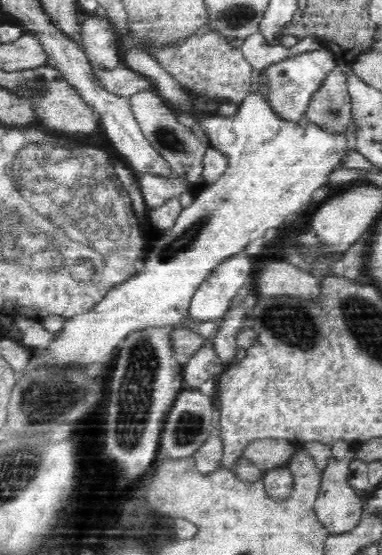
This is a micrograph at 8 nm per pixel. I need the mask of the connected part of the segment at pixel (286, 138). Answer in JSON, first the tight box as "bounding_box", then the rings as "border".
{"bounding_box":[36,74,350,367],"border":[[[257,74],[254,84],[254,89],[242,100],[233,117],[221,117],[198,110],[192,113],[196,123],[206,130],[209,145],[228,158],[228,167],[216,181],[200,187],[194,194],[193,203],[180,212],[176,223],[156,238],[154,249],[146,257],[146,271],[129,277],[120,285],[114,285],[86,313],[68,318],[56,337],[48,343],[50,347],[46,351],[38,351],[36,355],[50,355],[48,363],[52,365],[82,363],[86,367],[92,363],[108,363],[114,355],[118,355],[122,341],[132,333],[150,327],[187,327],[205,339],[214,339],[220,331],[220,320],[199,321],[190,318],[188,314],[191,297],[198,291],[199,285],[224,260],[244,252],[250,241],[265,237],[266,231],[283,224],[284,217],[298,212],[303,205],[310,204],[311,200],[327,187],[330,177],[328,173],[342,168],[344,157],[350,151],[346,132],[332,134],[316,126],[316,123],[308,122],[301,125],[278,119],[263,97],[267,87],[261,75]]]}

